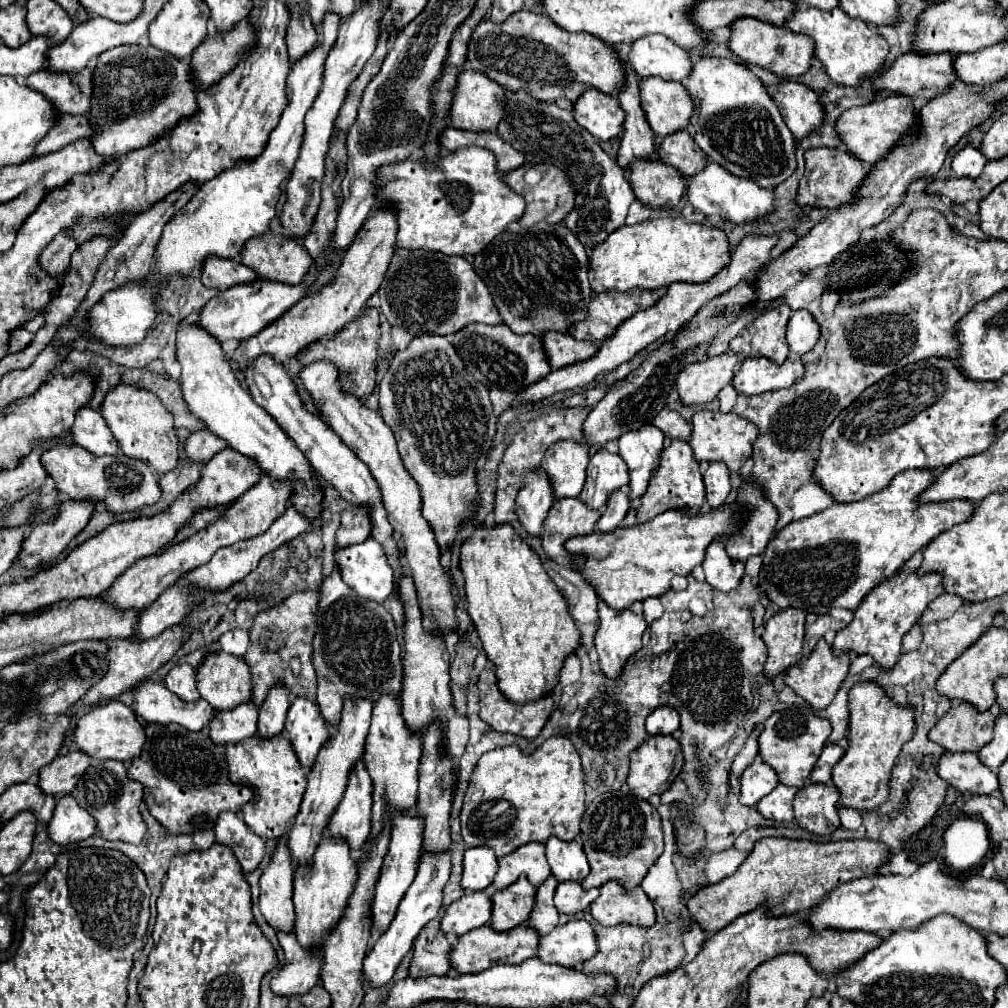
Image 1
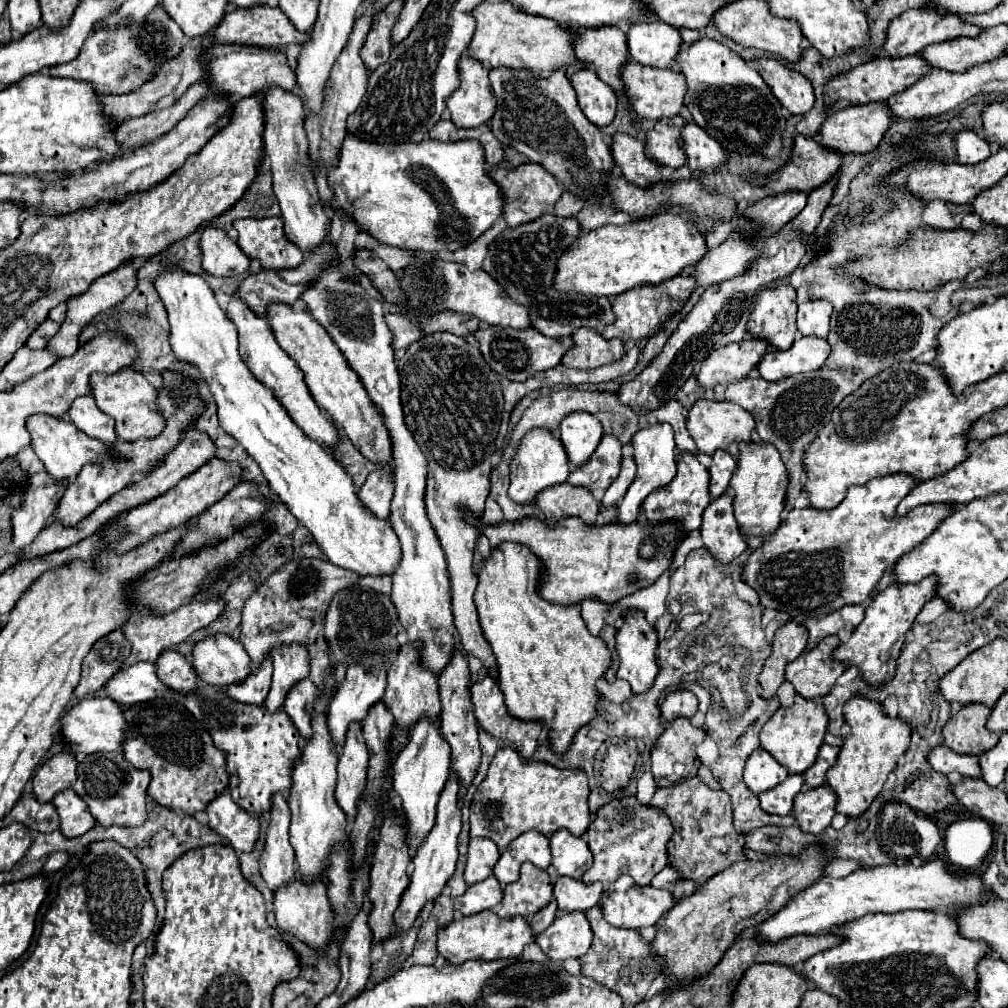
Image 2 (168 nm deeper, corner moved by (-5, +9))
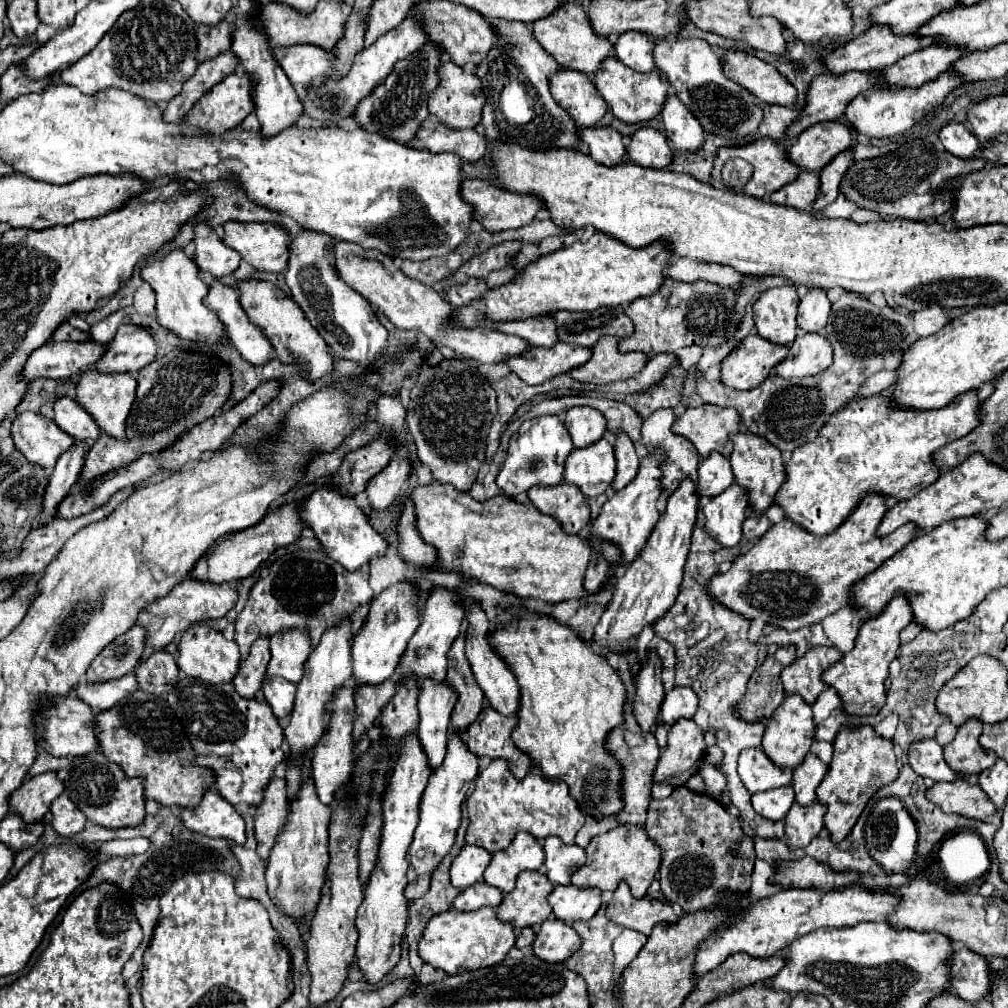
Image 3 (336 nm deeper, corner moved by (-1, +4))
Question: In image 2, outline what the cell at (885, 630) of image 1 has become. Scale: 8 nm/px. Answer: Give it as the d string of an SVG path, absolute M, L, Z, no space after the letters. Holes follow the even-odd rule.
M935 576L923 578L919 584L893 584L887 590L879 592L869 606L865 608L863 622L853 630L851 638L845 644L839 644L833 650L833 658L839 662L851 662L861 668L861 676L869 684L885 684L895 676L895 664L905 642L905 632L911 630L915 616L921 608L937 594Z

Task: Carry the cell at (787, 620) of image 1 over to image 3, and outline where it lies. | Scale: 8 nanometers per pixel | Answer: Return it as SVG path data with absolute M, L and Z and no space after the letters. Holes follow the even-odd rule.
M781 647L777 649L773 655L769 655L751 675L749 685L747 685L747 695L745 699L741 699L735 705L735 715L739 715L739 719L747 721L747 723L755 723L755 721L767 721L773 711L779 707L779 703L783 701L785 693L783 693L783 685L781 685L781 669L787 667L791 661L795 661L795 647Z

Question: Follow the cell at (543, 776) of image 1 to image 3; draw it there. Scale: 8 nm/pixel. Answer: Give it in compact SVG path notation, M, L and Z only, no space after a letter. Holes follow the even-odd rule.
M493 759L481 769L475 789L467 797L469 827L465 841L469 845L479 845L489 853L495 849L507 849L519 831L531 833L535 839L545 839L547 835L557 835L563 843L575 843L575 833L583 827L583 813L571 799L567 783L549 781L543 775L529 773L523 781L517 781L505 759Z

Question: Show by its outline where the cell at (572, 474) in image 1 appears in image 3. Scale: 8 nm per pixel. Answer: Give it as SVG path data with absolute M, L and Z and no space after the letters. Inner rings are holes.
M571 407L565 417L565 427L569 429L575 447L587 447L603 437L607 421L603 413L593 407Z

